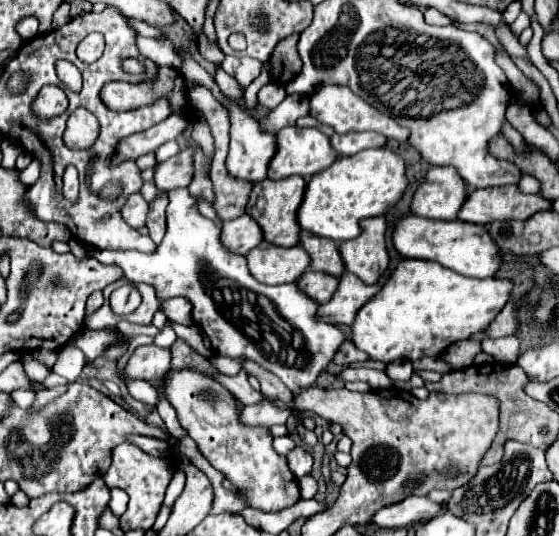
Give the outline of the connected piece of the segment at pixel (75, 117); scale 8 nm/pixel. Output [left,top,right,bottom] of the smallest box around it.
[63,109,101,149]

